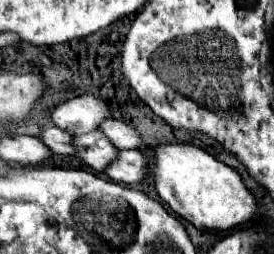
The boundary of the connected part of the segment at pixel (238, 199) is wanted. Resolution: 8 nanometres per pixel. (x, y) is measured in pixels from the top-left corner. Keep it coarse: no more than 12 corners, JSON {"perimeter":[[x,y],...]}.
{"perimeter":[[197,146],[151,150],[157,194],[199,230],[257,214],[241,176]]}

